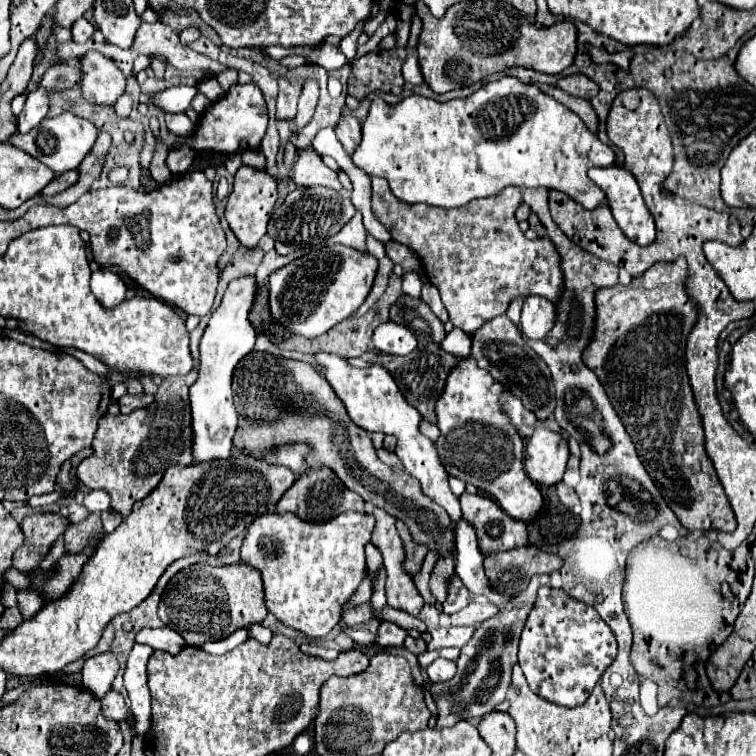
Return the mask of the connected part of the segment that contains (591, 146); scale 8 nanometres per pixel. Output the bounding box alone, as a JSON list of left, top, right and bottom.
[351,77,615,209]

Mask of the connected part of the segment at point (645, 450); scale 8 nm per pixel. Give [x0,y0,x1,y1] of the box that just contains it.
[583,257,737,531]

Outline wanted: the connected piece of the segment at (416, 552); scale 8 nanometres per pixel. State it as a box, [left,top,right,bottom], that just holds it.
[397,527,427,575]

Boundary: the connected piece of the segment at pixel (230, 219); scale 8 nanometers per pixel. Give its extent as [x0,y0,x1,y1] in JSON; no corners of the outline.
[225,165,280,245]

